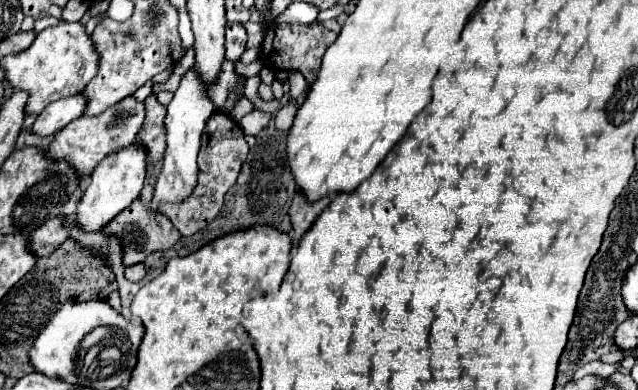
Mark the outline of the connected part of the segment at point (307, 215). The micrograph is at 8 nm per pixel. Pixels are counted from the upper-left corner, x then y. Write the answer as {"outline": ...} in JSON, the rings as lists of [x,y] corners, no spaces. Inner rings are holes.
{"outline":[[[295,192],[295,198],[293,198],[291,208],[289,208],[289,218],[291,218],[291,226],[293,226],[293,232],[291,232],[293,246],[299,244],[301,236],[311,228],[311,224],[315,222],[315,218],[323,212],[323,208],[325,208],[329,202],[331,202],[331,198],[323,198],[321,202],[309,204],[303,194]]]}

